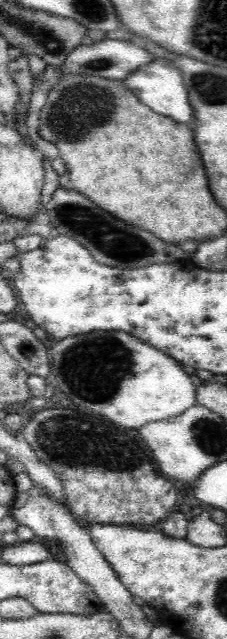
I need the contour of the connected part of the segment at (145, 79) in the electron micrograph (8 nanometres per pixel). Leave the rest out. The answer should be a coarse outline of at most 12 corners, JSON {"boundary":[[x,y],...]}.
{"boundary":[[152,60],[124,84],[154,112],[196,120],[180,69]]}

